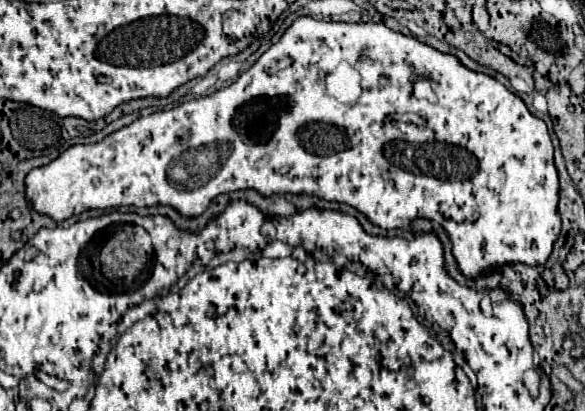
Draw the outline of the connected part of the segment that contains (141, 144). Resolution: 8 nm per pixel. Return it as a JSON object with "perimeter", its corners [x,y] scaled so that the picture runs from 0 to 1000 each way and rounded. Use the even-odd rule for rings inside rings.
{"perimeter":[[[509,41],[489,80],[479,90],[475,105],[468,105],[421,178],[414,178],[393,212],[376,217],[356,236],[328,241],[321,251],[311,251],[297,265],[287,270],[270,270],[253,285],[239,285],[229,299],[209,309],[205,319],[185,328],[171,348],[161,353],[126,353],[113,363],[99,387],[82,397],[79,406],[55,411],[44,431],[48,445],[48,470],[51,499],[65,509],[65,518],[79,518],[82,528],[92,528],[92,538],[109,538],[123,528],[126,518],[140,518],[150,509],[191,509],[205,499],[229,499],[229,504],[256,504],[256,499],[294,499],[318,528],[335,528],[349,518],[349,509],[359,499],[359,489],[376,474],[376,470],[393,470],[407,460],[438,460],[448,474],[468,474],[468,470],[523,470],[523,474],[547,474],[561,489],[578,489],[591,494],[598,504],[615,509],[639,547],[653,557],[677,557],[687,547],[697,547],[711,528],[728,528],[735,538],[749,538],[762,567],[769,572],[773,586],[773,616],[797,674],[817,674],[827,655],[844,650],[844,645],[879,645],[879,640],[903,640],[903,645],[926,645],[933,625],[944,616],[944,596],[957,567],[957,528],[954,528],[956,491],[956,436],[950,421],[947,387],[944,387],[944,343],[933,314],[933,299],[920,285],[913,285],[896,246],[882,236],[875,221],[868,221],[858,202],[848,192],[827,182],[827,178],[810,178],[797,168],[779,139],[759,134],[725,105],[718,105],[711,90],[694,90],[687,80],[677,80],[663,71],[656,56],[574,56],[574,51],[544,51],[537,41]],[[581,148],[595,148],[609,173],[612,173],[612,197],[619,207],[619,226],[610,251],[591,255],[581,251],[568,236],[557,231],[557,202],[554,187],[568,178]],[[732,192],[749,246],[718,246],[704,236],[704,202]],[[687,275],[711,275],[725,290],[725,304],[708,304],[708,299],[691,299],[684,294]],[[571,333],[574,343],[574,377],[557,377],[550,372],[550,353]],[[817,518],[824,538],[807,538],[807,523]]]}

